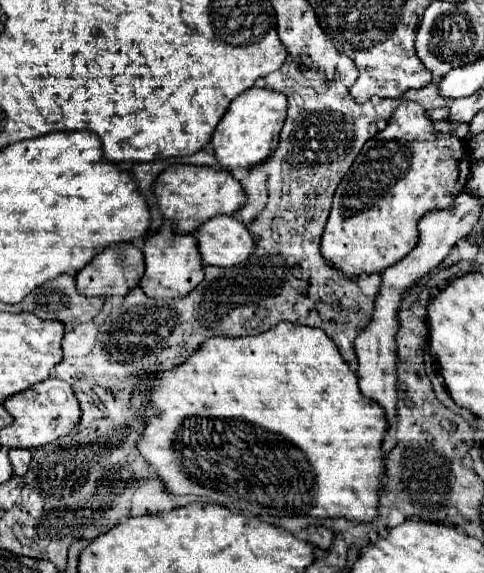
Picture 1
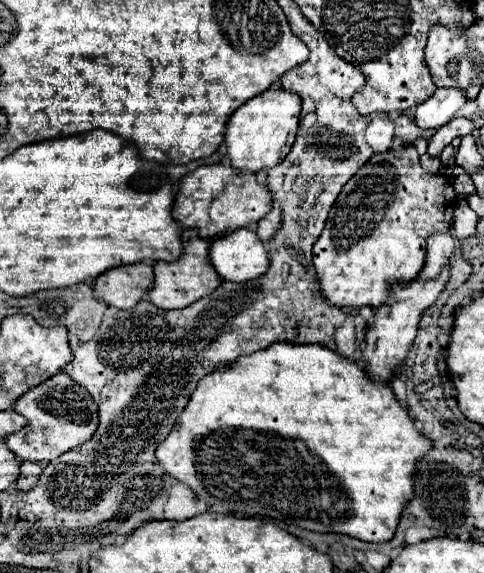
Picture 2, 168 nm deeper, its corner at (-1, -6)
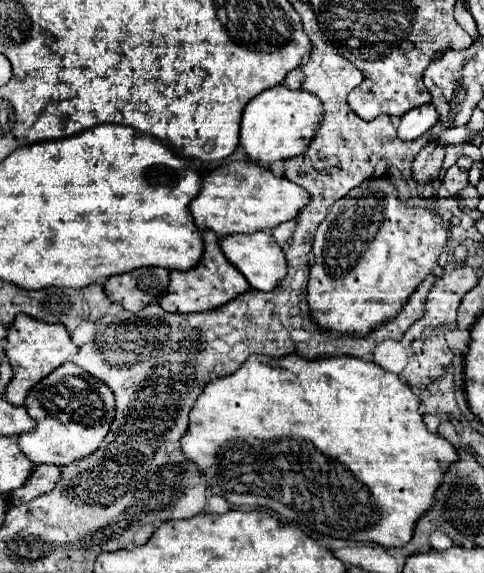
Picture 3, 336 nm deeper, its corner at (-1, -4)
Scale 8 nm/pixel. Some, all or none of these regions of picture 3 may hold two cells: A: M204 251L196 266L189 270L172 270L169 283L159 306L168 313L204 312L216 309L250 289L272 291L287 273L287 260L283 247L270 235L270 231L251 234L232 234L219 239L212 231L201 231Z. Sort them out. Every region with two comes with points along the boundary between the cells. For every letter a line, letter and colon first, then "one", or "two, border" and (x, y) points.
A: two, border (220, 239), (219, 248), (221, 252), (238, 270), (251, 288)

